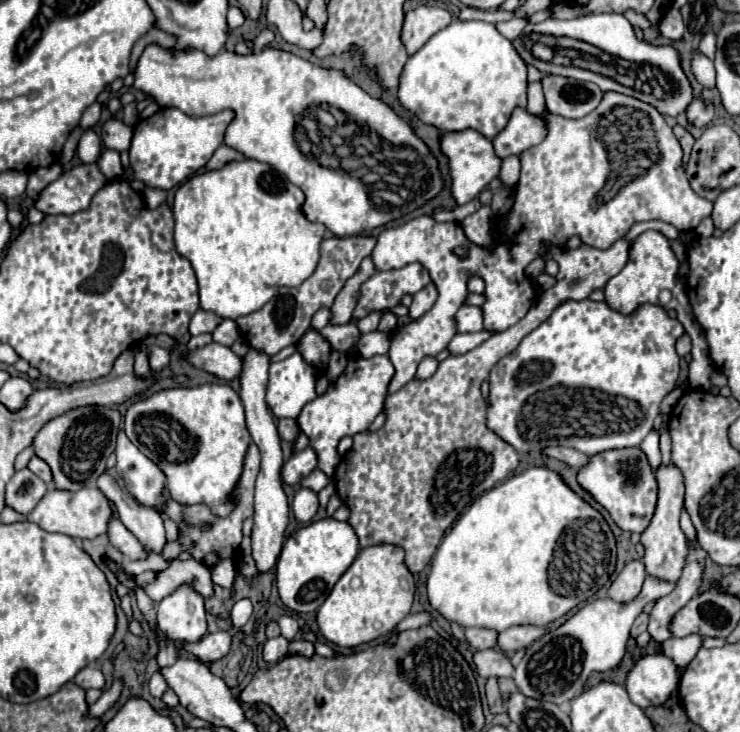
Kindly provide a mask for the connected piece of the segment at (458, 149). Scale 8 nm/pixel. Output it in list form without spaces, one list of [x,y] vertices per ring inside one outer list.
[[[474,129],[442,133],[440,135],[440,151],[448,157],[450,177],[452,177],[452,197],[458,205],[472,201],[494,177],[498,177],[502,161],[494,155],[492,141]]]

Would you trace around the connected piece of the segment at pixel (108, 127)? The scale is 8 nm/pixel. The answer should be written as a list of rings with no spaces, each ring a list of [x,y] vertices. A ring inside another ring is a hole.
[[[108,119],[102,125],[102,143],[106,149],[116,149],[116,151],[128,151],[132,141],[132,127],[128,127],[120,119]]]

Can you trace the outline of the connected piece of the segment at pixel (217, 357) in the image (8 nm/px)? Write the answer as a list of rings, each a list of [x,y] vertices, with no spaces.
[[[210,343],[210,345],[190,353],[188,361],[194,367],[200,367],[224,381],[238,379],[242,373],[242,357],[238,357],[230,347],[224,347],[218,343]]]

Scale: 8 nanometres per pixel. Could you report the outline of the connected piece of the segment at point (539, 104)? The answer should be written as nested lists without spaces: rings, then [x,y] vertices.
[[[541,82],[528,84],[528,113],[542,115],[546,111],[545,97]]]

